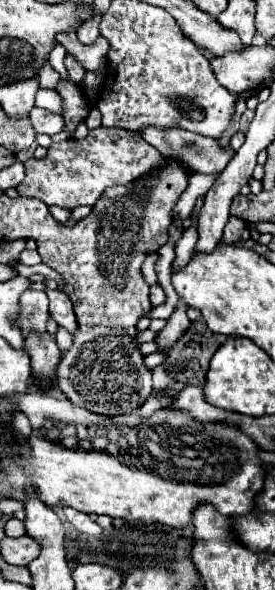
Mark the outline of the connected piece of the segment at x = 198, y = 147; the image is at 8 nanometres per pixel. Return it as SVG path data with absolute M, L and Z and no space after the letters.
M152 125L138 129L146 143L156 147L164 157L186 165L192 173L220 173L232 159L234 149L218 147L218 139L188 133L184 129L156 129Z

